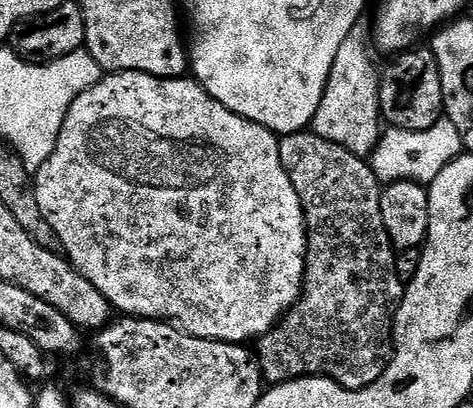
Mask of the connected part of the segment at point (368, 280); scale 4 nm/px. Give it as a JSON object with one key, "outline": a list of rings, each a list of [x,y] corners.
{"outline":[[[312,131],[280,136],[279,150],[281,167],[285,167],[307,217],[307,270],[303,294],[295,306],[265,336],[258,338],[257,356],[264,382],[273,386],[298,377],[327,377],[346,389],[364,389],[381,379],[391,361],[395,313],[405,288],[397,275],[396,250],[381,219],[381,182],[364,158]]]}

